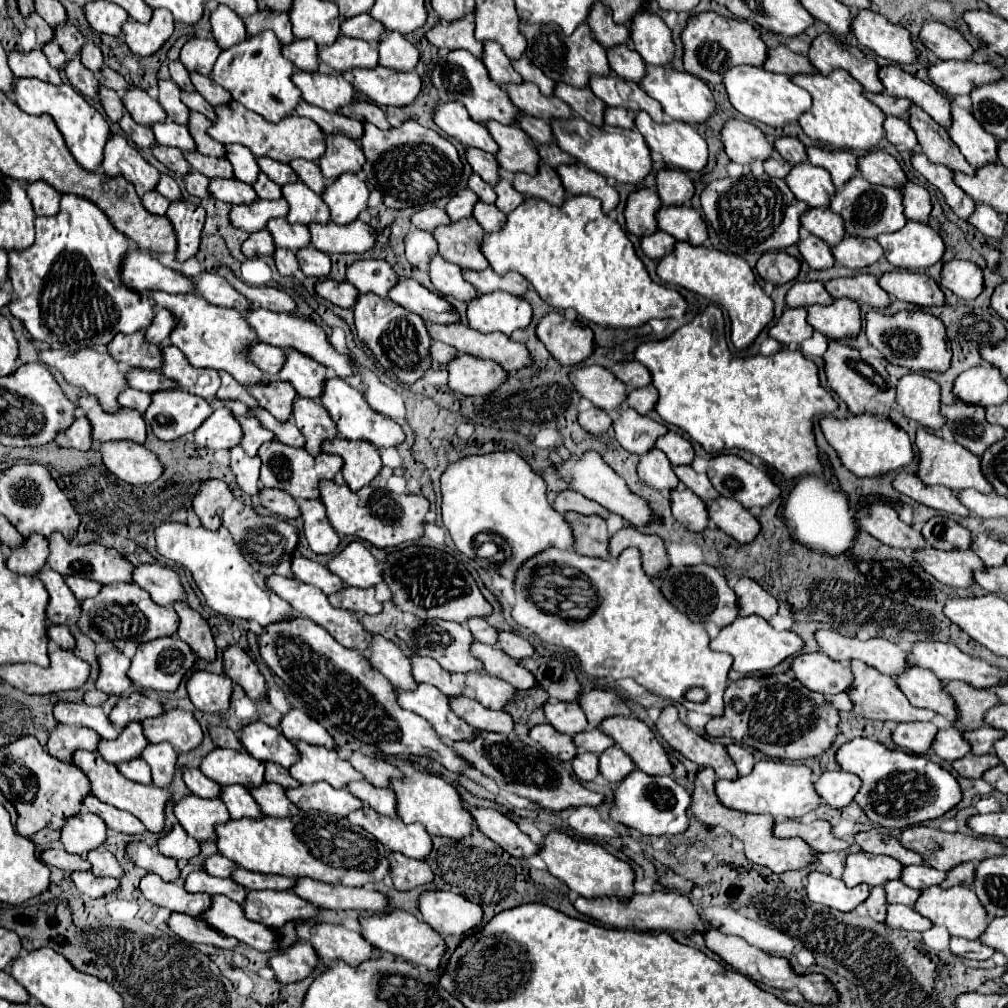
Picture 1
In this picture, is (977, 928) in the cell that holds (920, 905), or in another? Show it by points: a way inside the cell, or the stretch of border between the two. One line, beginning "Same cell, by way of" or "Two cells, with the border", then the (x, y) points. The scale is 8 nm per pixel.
Same cell, by way of (949, 912)

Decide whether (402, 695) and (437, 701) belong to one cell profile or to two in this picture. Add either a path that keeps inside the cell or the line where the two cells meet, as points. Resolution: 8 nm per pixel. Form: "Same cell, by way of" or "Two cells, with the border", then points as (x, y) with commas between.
Same cell, by way of (419, 697)

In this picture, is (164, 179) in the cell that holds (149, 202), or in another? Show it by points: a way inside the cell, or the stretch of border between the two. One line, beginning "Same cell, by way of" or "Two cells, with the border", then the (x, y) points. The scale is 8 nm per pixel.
Two cells, with the border (155, 189), (157, 190), (157, 192), (159, 192), (159, 194), (162, 194), (165, 198), (167, 198), (167, 200), (170, 201)

